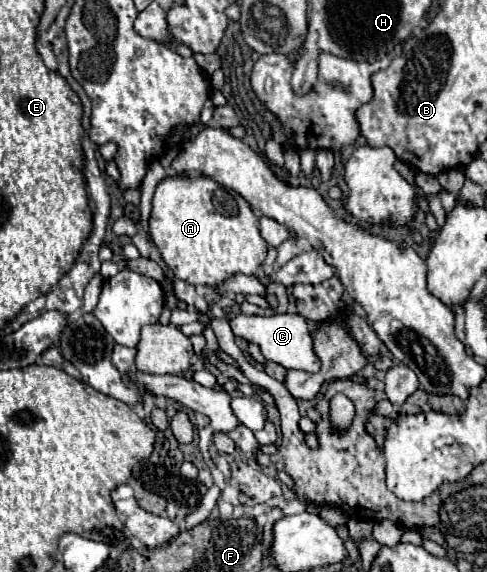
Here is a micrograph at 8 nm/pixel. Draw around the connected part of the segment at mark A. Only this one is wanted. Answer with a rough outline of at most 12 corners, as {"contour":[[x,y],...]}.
{"contour":[[209,177],[159,181],[151,239],[175,277],[213,287],[267,257],[259,219],[225,215]]}

